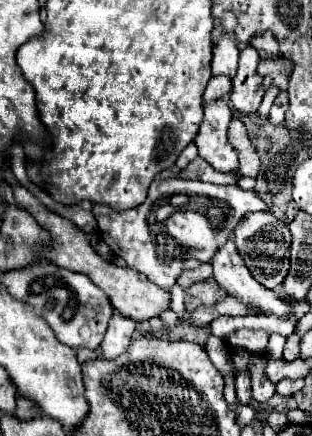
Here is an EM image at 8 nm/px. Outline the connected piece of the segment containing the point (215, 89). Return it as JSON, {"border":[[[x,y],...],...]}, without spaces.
{"border":[[[215,76],[207,84],[203,100],[209,102],[209,100],[215,100],[215,98],[223,98],[229,92],[231,92],[231,80],[227,76]]]}

